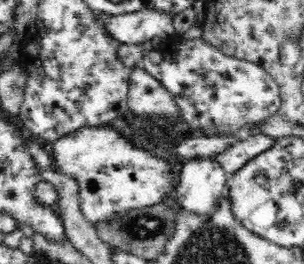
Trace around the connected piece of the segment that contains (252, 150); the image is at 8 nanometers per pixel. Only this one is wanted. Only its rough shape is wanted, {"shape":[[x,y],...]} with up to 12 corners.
{"shape":[[238,137],[213,159],[231,176],[252,158],[266,153],[276,138]]}

